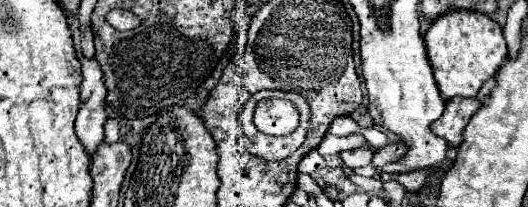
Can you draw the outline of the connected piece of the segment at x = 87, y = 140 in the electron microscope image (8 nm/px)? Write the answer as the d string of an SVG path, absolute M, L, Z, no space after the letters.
M79 55L79 61L83 67L83 83L81 83L81 109L75 121L75 131L85 151L93 155L97 145L101 145L101 141L105 139L103 125L107 119L105 111L107 89L99 61L87 59L85 55Z

